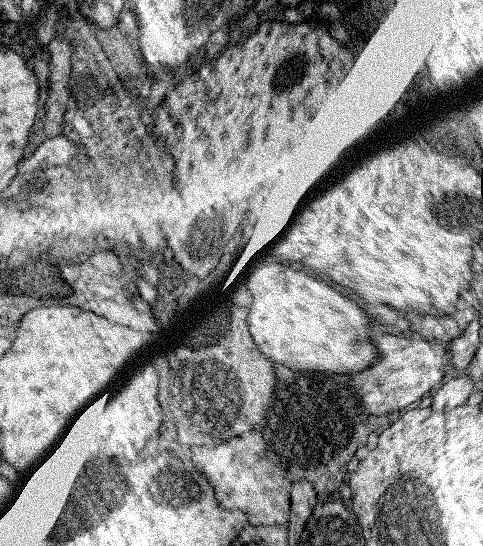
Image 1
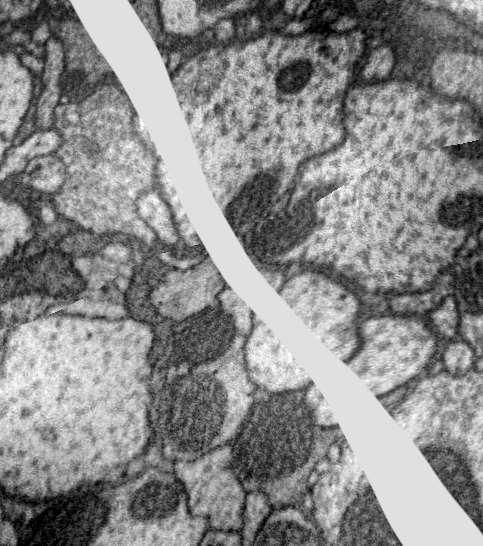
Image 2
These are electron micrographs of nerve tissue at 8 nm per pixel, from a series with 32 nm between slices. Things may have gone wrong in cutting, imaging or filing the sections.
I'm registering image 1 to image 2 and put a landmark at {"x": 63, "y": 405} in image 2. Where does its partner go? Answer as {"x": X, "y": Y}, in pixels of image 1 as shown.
{"x": 78, "y": 392}

